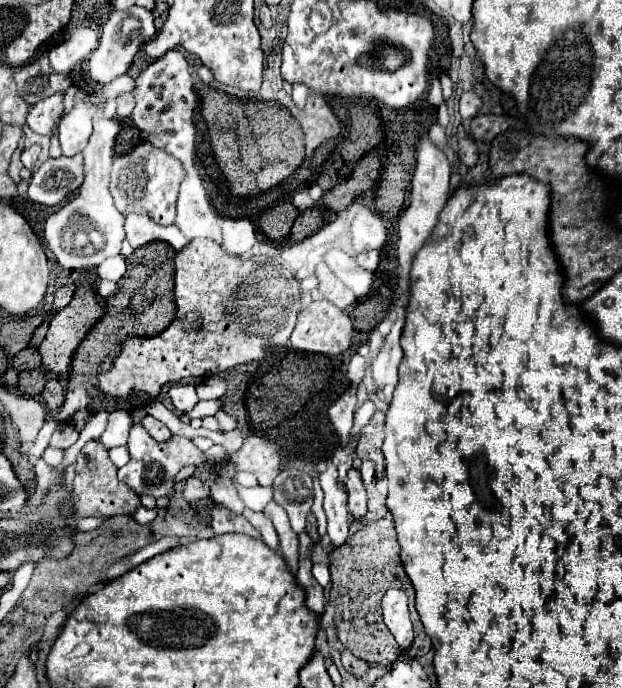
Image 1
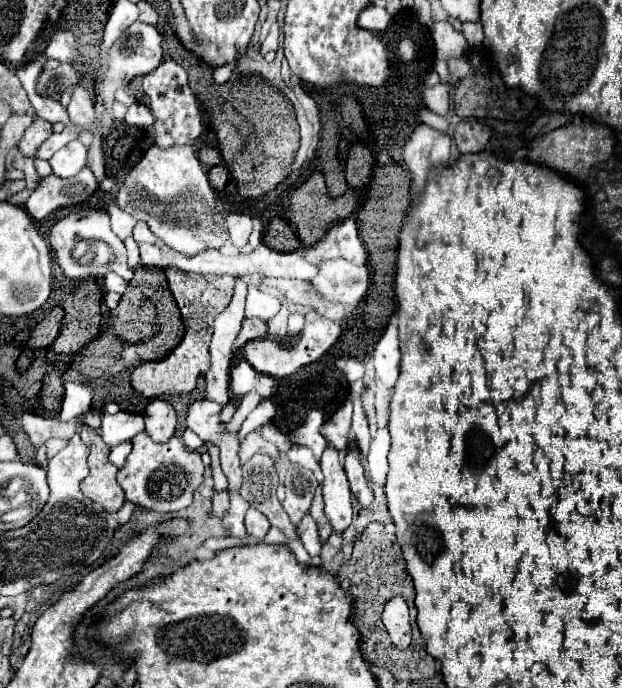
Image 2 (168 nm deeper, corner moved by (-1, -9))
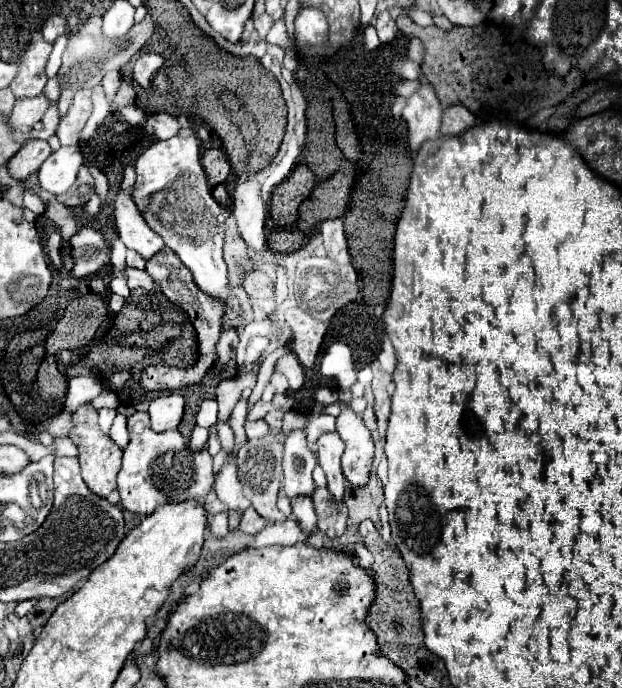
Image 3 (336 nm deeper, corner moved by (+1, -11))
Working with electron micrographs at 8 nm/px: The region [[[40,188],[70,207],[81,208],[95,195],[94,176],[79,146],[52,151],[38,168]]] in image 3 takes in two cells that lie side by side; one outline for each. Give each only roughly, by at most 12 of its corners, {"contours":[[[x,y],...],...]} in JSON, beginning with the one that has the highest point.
{"contours":[[[79,146],[52,151],[38,168],[40,188],[57,197],[85,164]],[[88,165],[79,167],[70,190],[56,199],[81,208],[94,195],[94,176]]]}

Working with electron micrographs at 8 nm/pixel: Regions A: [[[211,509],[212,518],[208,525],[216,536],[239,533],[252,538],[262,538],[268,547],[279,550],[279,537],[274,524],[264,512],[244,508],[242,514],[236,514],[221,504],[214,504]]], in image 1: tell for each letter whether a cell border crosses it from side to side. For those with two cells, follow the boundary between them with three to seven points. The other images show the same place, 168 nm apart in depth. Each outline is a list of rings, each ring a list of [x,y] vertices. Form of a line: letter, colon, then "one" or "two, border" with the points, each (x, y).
A: two, border (242, 514), (253, 526), (261, 537)

